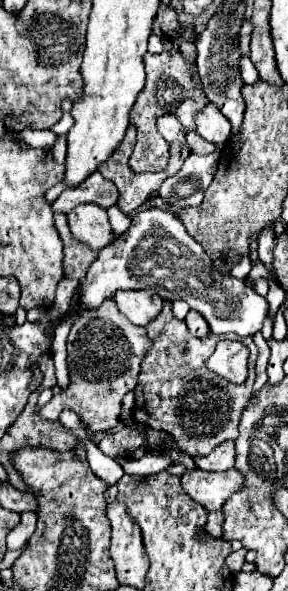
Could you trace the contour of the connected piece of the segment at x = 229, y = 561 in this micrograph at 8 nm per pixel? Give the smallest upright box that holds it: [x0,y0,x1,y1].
[226,548,246,574]

